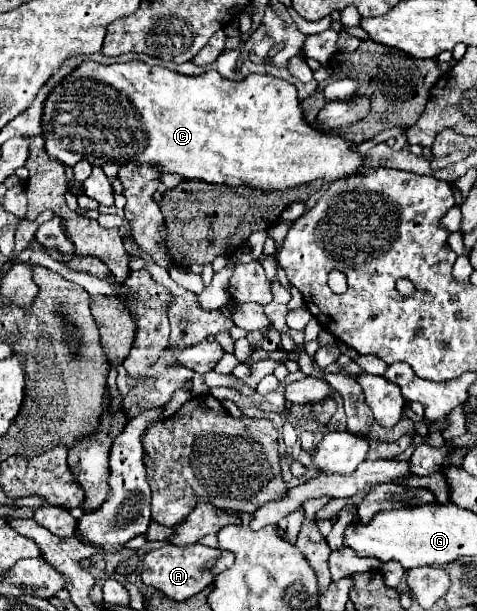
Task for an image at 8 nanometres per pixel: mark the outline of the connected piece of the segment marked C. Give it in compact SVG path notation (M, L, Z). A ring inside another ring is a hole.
M84 61L72 75L68 75L46 99L44 105L44 119L42 119L42 129L44 129L44 139L46 139L46 151L48 155L60 159L64 165L74 165L80 159L88 159L92 165L106 165L106 163L150 163L154 167L160 167L162 173L178 173L184 179L196 179L196 181L206 181L214 185L228 185L228 187L240 187L248 185L254 189L264 189L264 191L282 191L288 187L298 187L304 183L310 183L314 179L324 179L324 181L336 181L344 179L350 175L358 175L358 167L364 163L368 155L358 153L358 145L346 141L342 135L330 135L314 125L310 125L304 119L304 113L300 109L300 101L296 99L296 89L278 77L272 75L248 75L244 81L228 81L216 71L206 71L204 75L180 75L164 67L148 67L140 61L130 61L130 63L116 63L116 65L100 65L94 61Z

